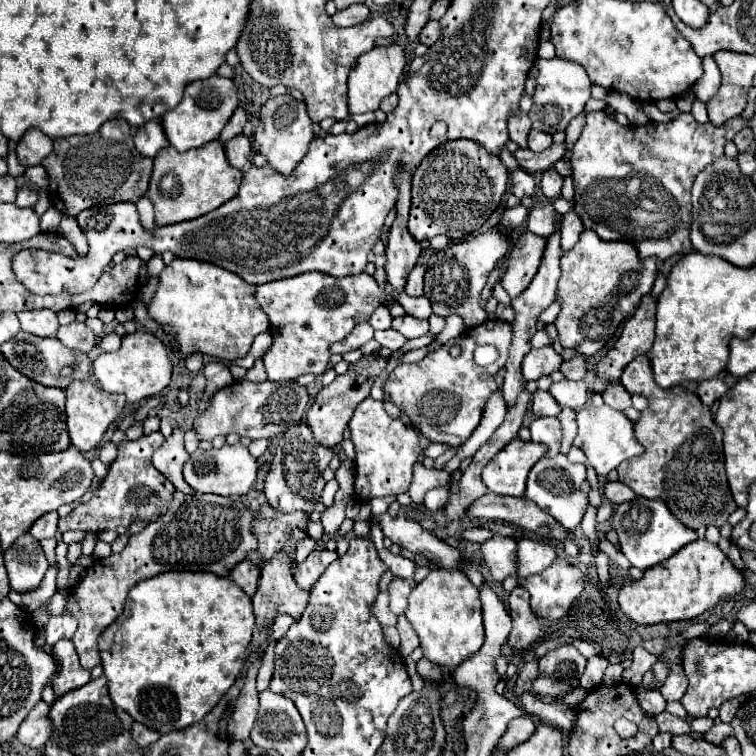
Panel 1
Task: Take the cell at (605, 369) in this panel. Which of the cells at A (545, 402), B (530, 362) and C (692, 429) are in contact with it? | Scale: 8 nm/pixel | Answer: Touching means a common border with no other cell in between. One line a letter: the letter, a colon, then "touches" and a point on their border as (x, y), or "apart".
A: apart
B: apart
C: touches (630, 361)

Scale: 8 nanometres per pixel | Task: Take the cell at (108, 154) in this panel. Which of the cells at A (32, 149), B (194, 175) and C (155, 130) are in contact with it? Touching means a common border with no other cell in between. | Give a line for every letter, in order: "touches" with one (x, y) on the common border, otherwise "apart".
A: touches (49, 152)
B: touches (150, 176)
C: touches (139, 151)

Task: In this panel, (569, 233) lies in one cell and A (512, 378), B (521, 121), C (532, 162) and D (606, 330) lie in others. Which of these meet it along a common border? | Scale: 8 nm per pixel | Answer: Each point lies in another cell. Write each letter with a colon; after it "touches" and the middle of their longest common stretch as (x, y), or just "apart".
A: touches (560, 234)
B: apart
C: apart
D: touches (576, 243)

